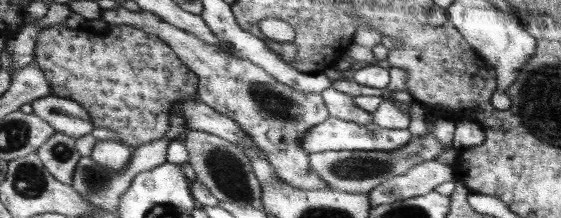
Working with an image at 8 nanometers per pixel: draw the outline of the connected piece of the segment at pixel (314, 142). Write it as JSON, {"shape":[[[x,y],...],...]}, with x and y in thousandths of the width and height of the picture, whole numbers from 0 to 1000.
{"shape":[[[588,537],[579,546],[565,583],[540,619],[535,674],[558,711],[560,697],[579,688],[701,688],[722,670],[733,642],[734,615],[727,592],[708,587],[679,587],[667,555],[647,578],[635,560],[619,560],[606,541]]]}

